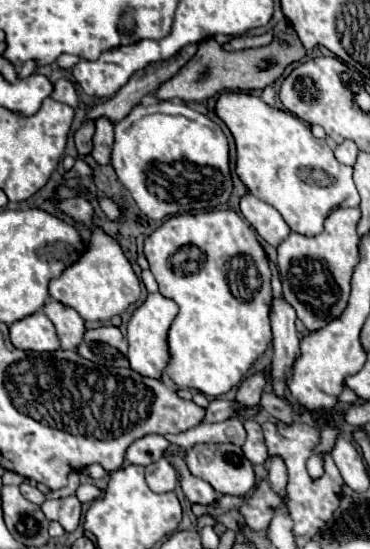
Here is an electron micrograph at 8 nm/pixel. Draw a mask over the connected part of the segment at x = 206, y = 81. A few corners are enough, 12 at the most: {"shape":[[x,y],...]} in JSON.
{"shape":[[291,27],[265,47],[225,51],[215,39],[155,97],[207,101],[273,85],[305,57]]}

